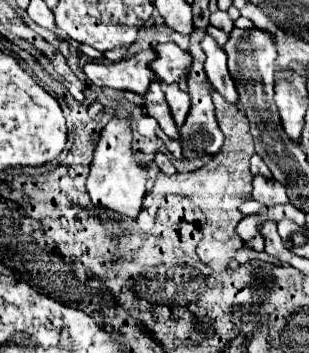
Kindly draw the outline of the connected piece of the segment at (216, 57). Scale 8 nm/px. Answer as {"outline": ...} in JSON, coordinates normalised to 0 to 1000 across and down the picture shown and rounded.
{"outline":[[[667,93],[667,110],[654,116],[654,139],[667,150],[667,212],[680,224],[686,252],[706,258],[731,292],[751,292],[777,309],[770,258],[764,258],[764,241],[738,207],[725,144],[699,133],[699,116],[673,93]]]}

